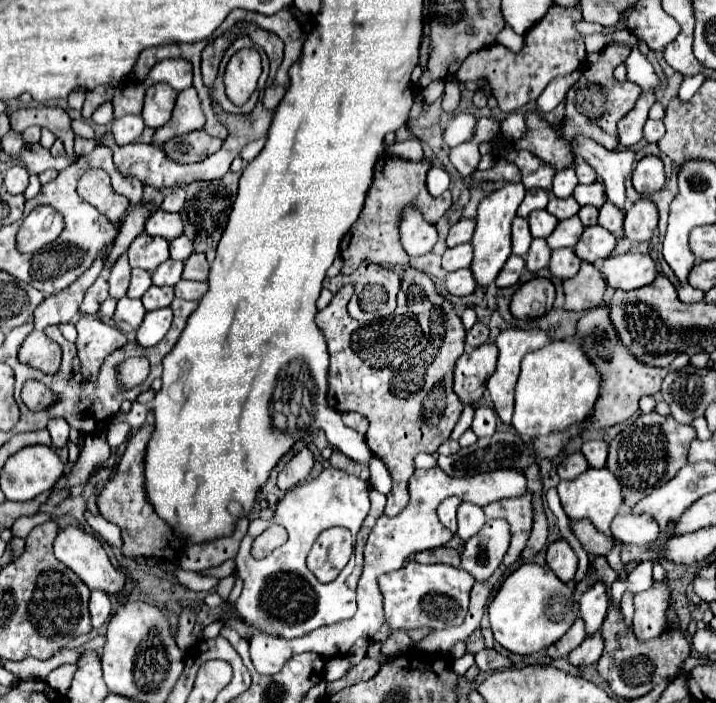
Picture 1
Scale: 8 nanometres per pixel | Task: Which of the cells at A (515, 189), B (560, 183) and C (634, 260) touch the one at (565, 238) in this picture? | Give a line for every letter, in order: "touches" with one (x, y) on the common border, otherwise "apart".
A: apart
B: apart
C: apart

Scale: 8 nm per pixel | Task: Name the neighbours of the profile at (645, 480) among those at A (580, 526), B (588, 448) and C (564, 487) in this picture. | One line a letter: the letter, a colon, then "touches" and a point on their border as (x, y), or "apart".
A: apart
B: touches (607, 455)
C: touches (619, 484)

